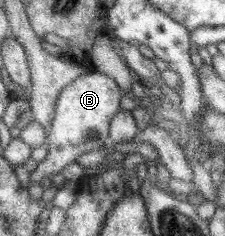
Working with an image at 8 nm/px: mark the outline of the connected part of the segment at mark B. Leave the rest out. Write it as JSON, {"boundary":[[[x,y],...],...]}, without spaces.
{"boundary":[[[86,72],[67,84],[57,96],[54,116],[47,136],[47,152],[37,163],[32,176],[36,180],[59,175],[64,166],[75,162],[76,157],[90,150],[98,150],[109,136],[110,120],[119,111],[121,89],[105,74]]]}

